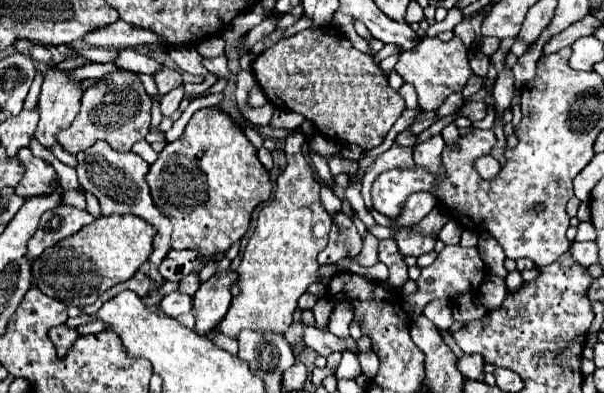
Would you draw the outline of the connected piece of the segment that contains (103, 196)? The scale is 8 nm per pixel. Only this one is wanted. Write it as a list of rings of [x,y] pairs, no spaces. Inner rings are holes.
[[[105,141],[95,143],[87,151],[81,151],[77,155],[77,161],[79,161],[79,165],[77,165],[79,183],[97,197],[103,215],[109,215],[109,213],[121,213],[121,215],[131,213],[131,215],[137,215],[137,217],[145,219],[147,223],[151,223],[157,229],[157,235],[155,235],[155,241],[153,241],[155,249],[153,249],[151,257],[145,261],[145,265],[141,267],[141,271],[145,271],[145,275],[151,281],[155,281],[155,287],[149,289],[149,293],[143,297],[143,303],[147,303],[147,307],[155,307],[155,311],[159,311],[159,299],[163,299],[163,295],[159,295],[159,289],[165,283],[165,279],[159,275],[159,263],[163,261],[163,255],[167,255],[167,251],[171,251],[171,239],[169,239],[171,221],[155,207],[155,203],[151,199],[149,185],[145,181],[149,165],[135,153],[123,155],[123,153],[111,149]]]

